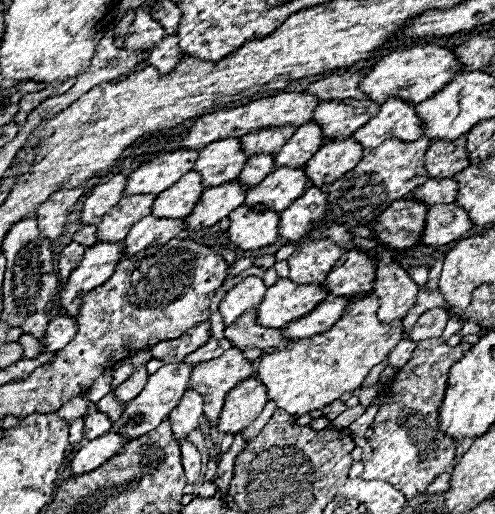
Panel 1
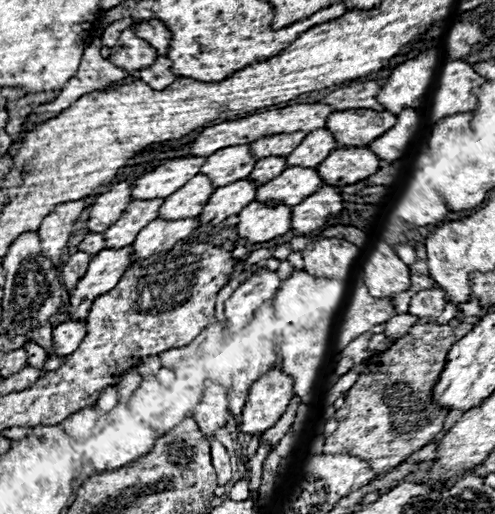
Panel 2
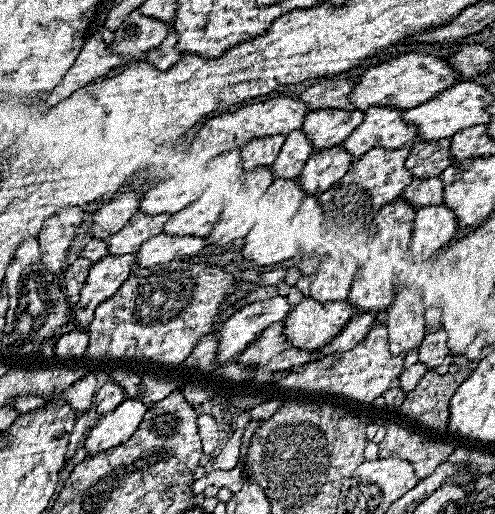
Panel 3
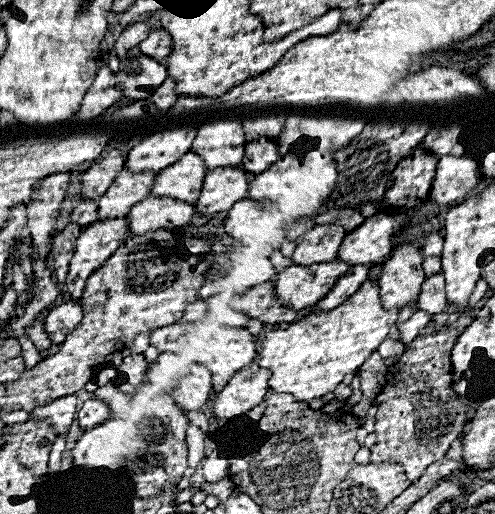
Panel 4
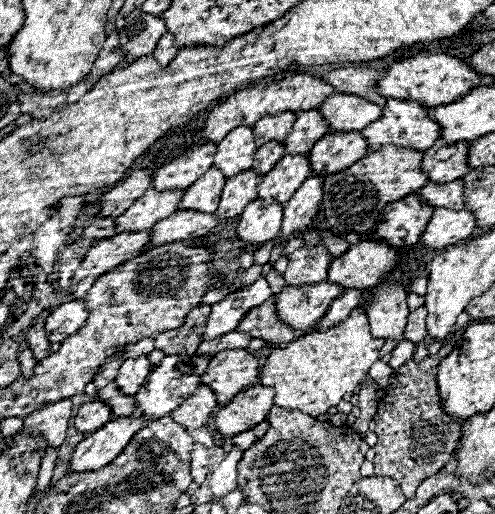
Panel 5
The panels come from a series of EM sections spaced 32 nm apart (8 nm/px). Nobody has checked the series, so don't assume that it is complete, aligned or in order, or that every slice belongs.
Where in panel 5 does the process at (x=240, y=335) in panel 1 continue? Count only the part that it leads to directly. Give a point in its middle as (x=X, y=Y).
(x=264, y=323)

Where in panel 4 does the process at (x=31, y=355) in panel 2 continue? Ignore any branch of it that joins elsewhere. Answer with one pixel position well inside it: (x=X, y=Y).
(x=31, y=357)

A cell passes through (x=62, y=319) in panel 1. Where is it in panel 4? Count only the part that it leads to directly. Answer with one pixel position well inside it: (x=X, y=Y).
(x=65, y=318)

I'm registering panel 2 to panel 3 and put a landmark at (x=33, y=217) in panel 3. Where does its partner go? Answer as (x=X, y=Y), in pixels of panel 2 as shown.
(x=34, y=216)

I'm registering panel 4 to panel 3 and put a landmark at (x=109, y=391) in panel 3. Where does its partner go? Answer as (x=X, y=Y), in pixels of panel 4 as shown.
(x=91, y=409)

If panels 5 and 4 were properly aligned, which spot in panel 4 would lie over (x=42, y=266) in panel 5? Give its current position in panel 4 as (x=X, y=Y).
(x=39, y=258)

